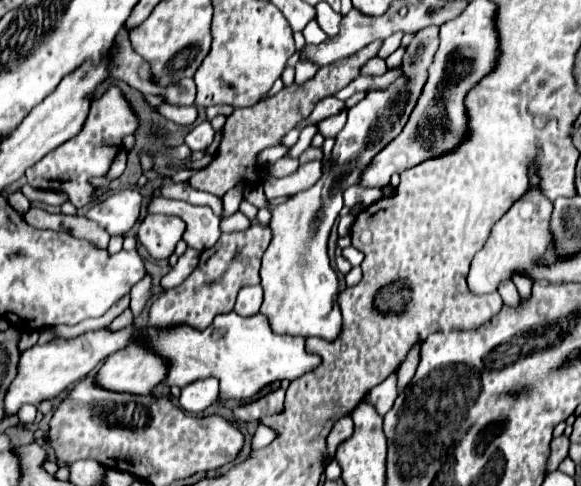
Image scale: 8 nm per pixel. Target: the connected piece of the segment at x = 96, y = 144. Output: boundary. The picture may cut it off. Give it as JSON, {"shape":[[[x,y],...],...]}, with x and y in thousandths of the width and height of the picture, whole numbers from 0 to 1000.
{"shape":[[[189,177],[176,202],[158,210],[145,267],[124,288],[100,300],[96,309],[83,313],[69,333],[48,346],[41,362],[48,366],[48,379],[55,387],[114,395],[131,428],[151,424],[158,420],[158,395],[162,395],[151,370],[162,362],[179,362],[186,354],[196,321],[207,313],[207,288],[220,276],[231,276],[234,259],[238,259],[238,243],[224,226],[224,214],[200,177]]]}

